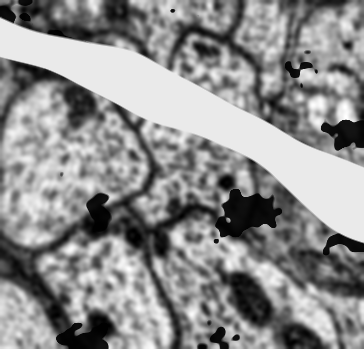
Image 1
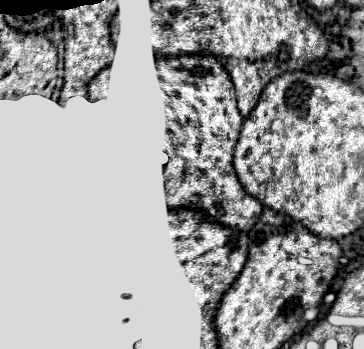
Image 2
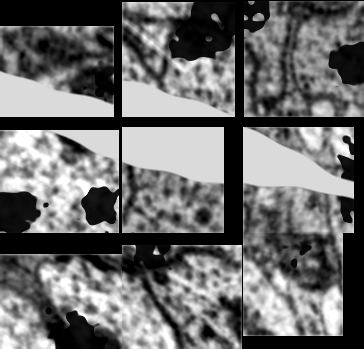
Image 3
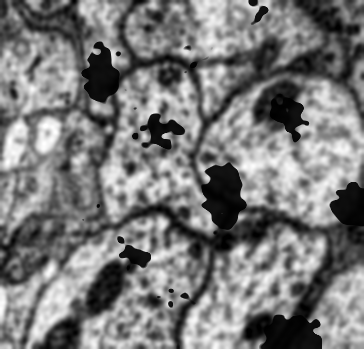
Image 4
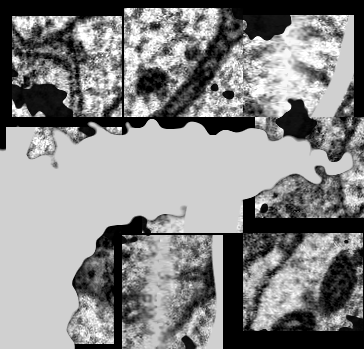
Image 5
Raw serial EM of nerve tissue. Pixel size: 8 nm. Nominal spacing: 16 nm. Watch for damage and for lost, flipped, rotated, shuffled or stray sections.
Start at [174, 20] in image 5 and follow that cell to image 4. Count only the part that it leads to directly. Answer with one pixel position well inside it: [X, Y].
[262, 275]

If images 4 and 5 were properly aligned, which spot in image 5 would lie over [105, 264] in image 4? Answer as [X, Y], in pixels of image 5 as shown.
[335, 255]

